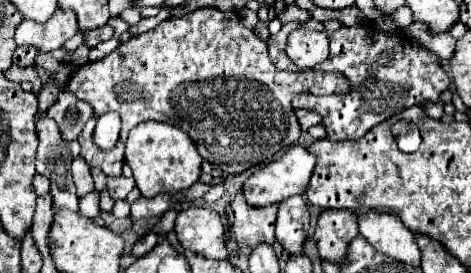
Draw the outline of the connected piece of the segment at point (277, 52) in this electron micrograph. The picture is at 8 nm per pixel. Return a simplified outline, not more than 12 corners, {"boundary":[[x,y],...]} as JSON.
{"boundary":[[287,23],[267,39],[277,69],[295,69],[285,55],[285,37],[301,23]]}

